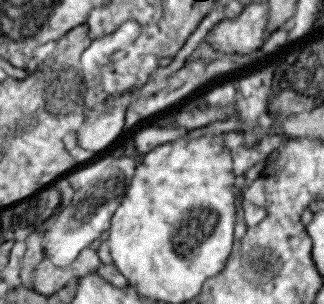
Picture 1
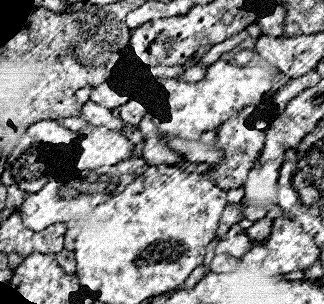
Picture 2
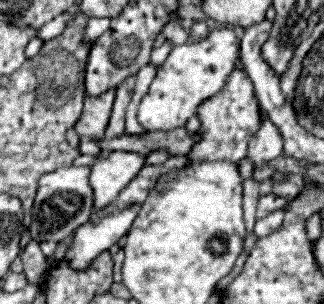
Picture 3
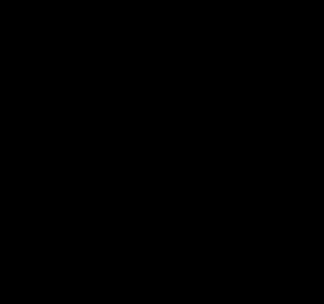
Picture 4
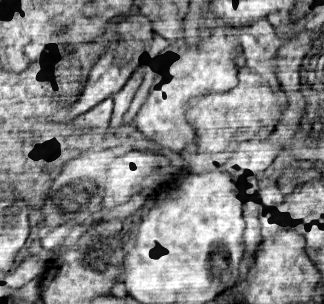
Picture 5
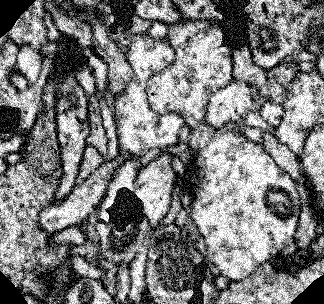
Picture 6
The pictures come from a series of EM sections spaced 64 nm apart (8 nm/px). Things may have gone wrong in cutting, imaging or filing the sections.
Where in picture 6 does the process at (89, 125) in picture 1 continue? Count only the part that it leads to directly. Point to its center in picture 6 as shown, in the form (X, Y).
(93, 159)

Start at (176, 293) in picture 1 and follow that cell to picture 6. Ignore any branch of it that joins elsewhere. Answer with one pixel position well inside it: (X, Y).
(246, 207)

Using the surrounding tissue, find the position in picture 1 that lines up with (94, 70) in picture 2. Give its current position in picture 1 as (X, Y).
(73, 119)

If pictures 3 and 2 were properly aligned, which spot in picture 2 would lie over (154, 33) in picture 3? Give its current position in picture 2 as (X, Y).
(205, 41)

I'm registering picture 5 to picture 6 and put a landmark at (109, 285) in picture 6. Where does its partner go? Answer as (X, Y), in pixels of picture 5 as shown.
(35, 218)

